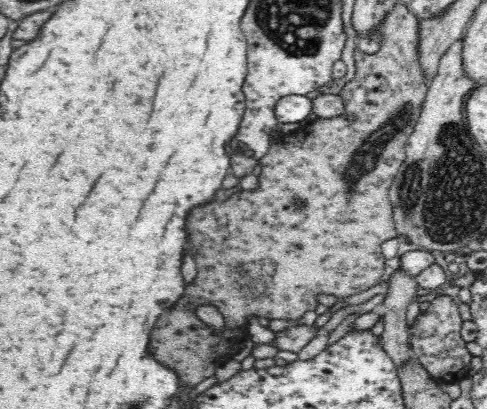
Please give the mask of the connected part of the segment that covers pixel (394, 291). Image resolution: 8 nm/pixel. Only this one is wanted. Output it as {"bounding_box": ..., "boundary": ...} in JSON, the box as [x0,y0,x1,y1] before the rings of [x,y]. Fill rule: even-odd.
{"bounding_box":[380,268,417,369],"boundary":[[[399,268],[387,282],[388,290],[383,301],[387,312],[381,316],[384,331],[380,341],[399,369],[408,359],[414,357],[409,345],[411,329],[406,323],[406,310],[416,296],[417,281]]]}

